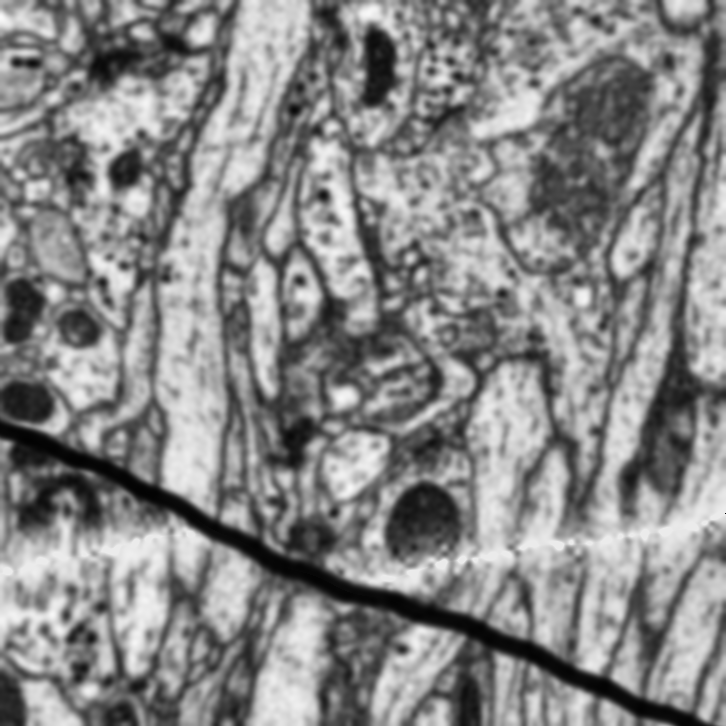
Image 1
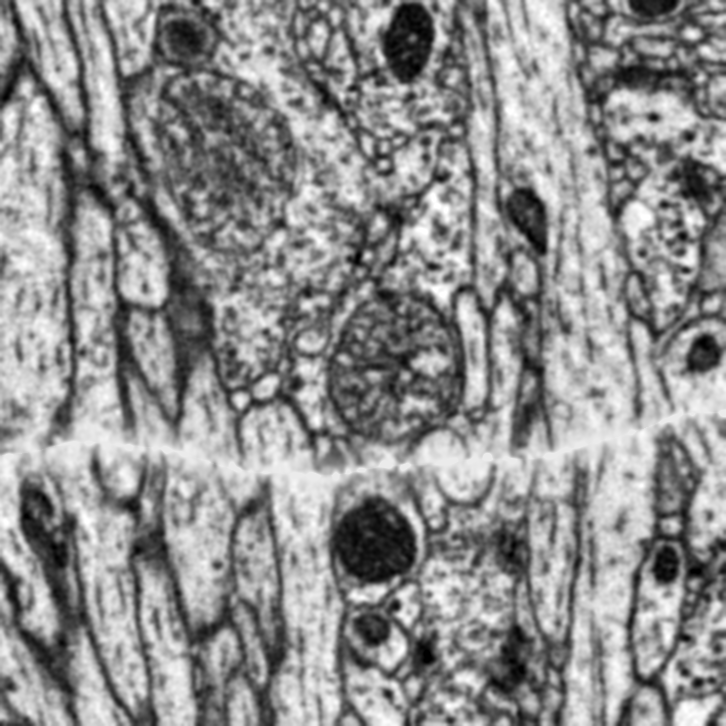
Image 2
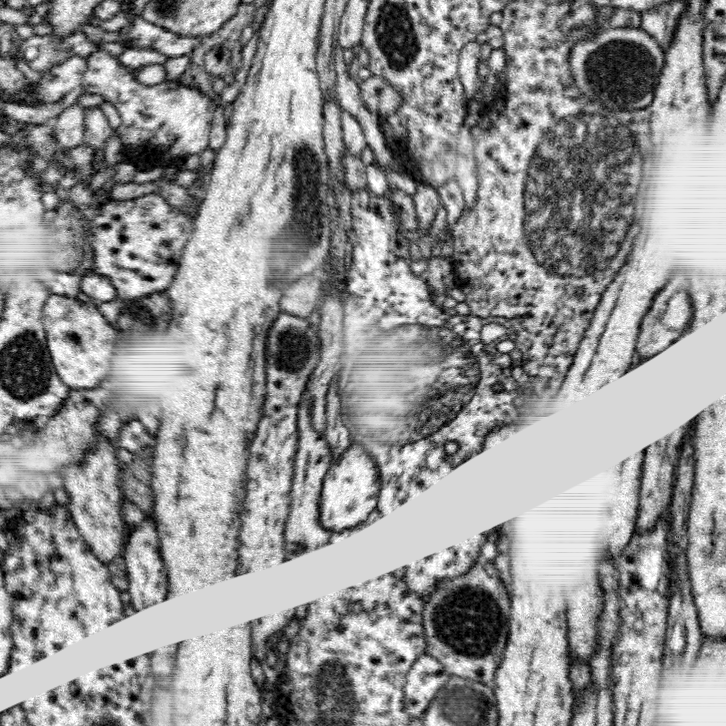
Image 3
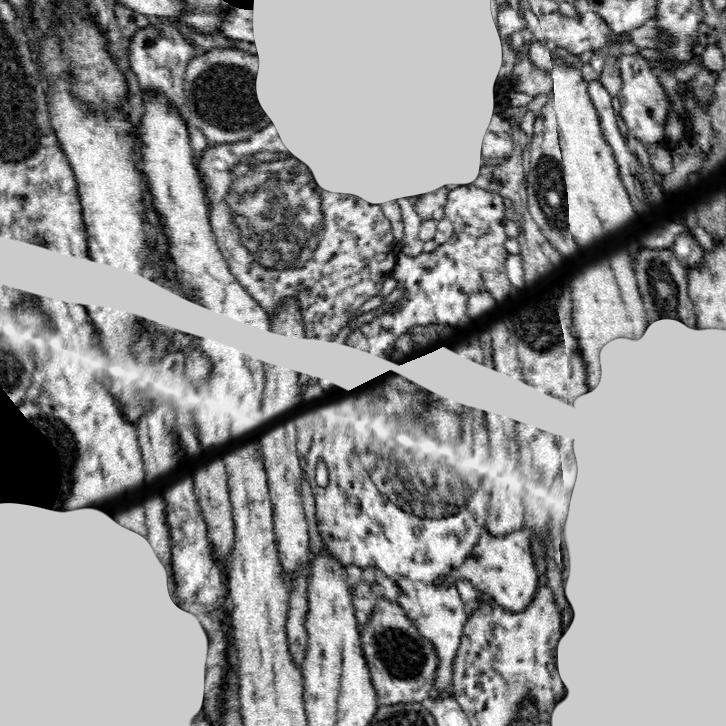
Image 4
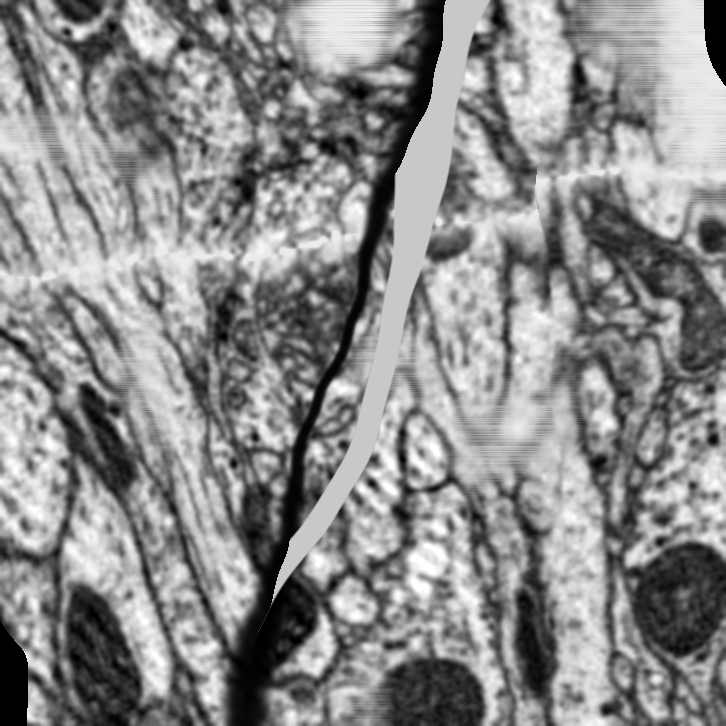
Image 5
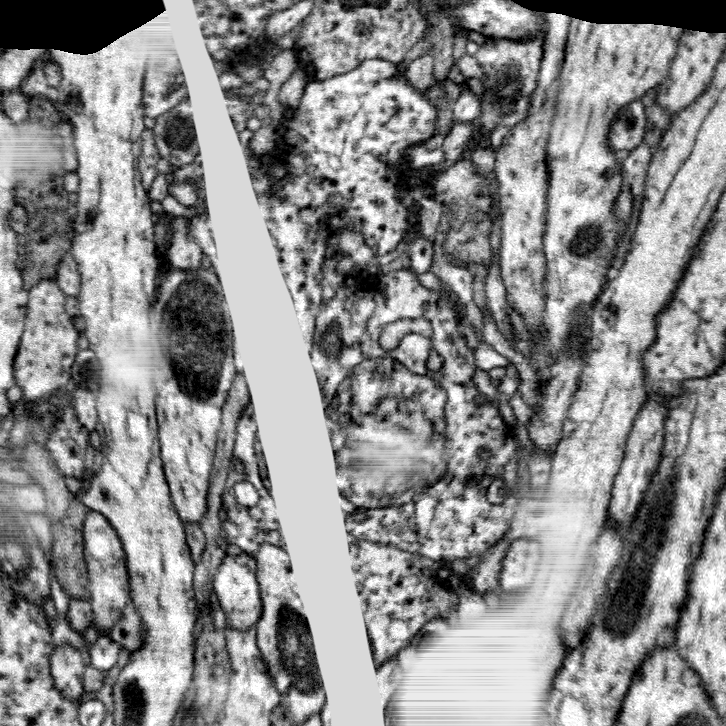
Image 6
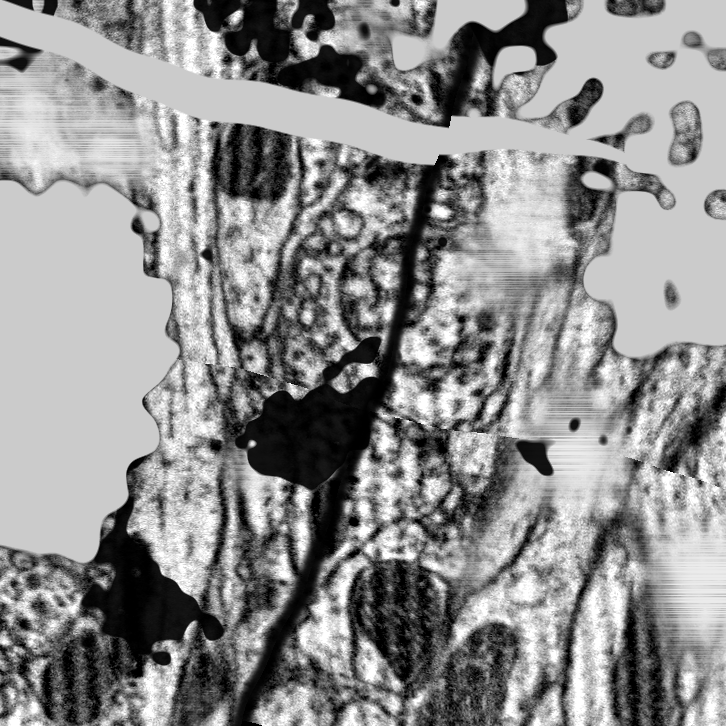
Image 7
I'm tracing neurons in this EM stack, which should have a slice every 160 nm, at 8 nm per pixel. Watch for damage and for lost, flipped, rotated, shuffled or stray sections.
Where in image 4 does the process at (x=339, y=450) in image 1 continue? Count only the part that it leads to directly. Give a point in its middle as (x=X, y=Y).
(x=506, y=569)

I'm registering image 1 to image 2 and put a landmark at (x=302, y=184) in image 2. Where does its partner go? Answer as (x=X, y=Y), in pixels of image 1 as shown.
(x=487, y=197)

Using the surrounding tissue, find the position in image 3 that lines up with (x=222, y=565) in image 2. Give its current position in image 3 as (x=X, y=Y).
(x=611, y=645)

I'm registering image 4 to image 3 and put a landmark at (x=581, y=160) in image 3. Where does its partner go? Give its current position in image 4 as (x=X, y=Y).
(x=274, y=181)

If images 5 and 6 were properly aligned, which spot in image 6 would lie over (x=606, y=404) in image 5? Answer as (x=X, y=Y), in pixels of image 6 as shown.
(x=95, y=593)

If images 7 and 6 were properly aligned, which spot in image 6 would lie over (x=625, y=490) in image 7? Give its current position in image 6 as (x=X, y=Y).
(x=672, y=663)

